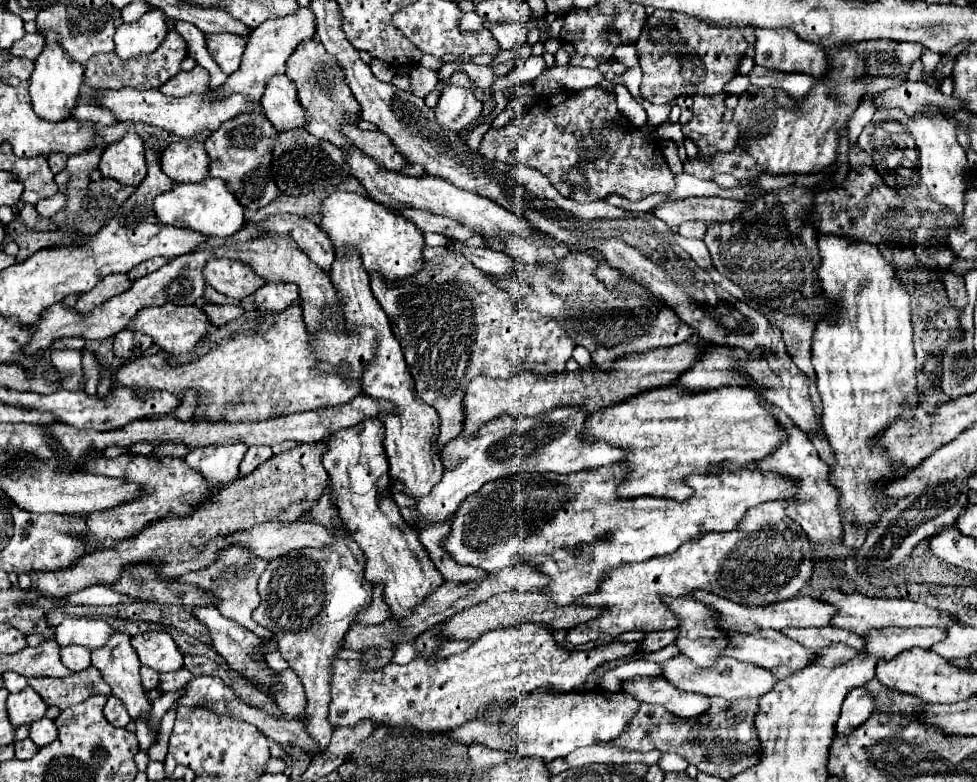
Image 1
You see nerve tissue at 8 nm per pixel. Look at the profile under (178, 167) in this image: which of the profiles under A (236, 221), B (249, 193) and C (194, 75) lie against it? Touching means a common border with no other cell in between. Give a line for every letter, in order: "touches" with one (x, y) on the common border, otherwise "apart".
A: touches (191, 182)
B: touches (208, 158)
C: apart

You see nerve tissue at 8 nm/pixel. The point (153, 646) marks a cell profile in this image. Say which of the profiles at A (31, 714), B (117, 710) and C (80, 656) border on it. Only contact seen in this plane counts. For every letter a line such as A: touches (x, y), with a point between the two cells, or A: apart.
A: apart
B: apart
C: apart

